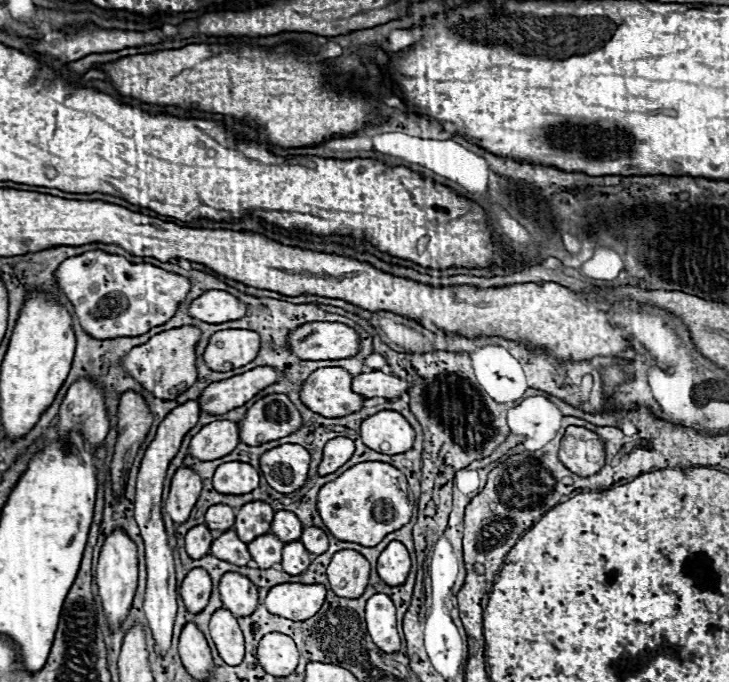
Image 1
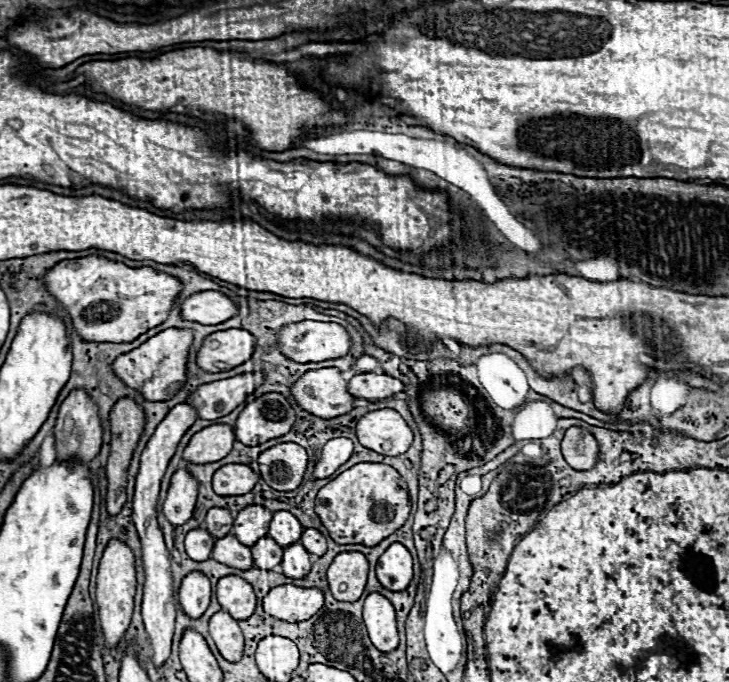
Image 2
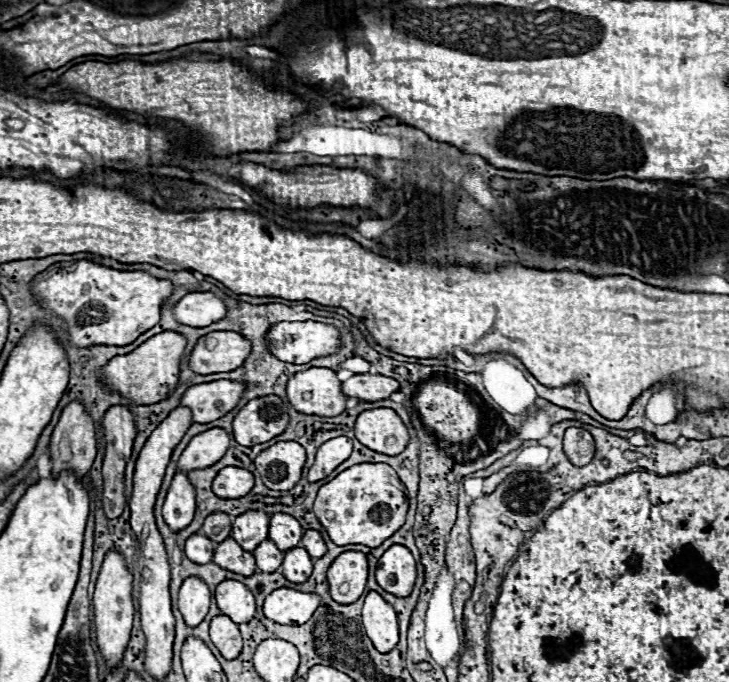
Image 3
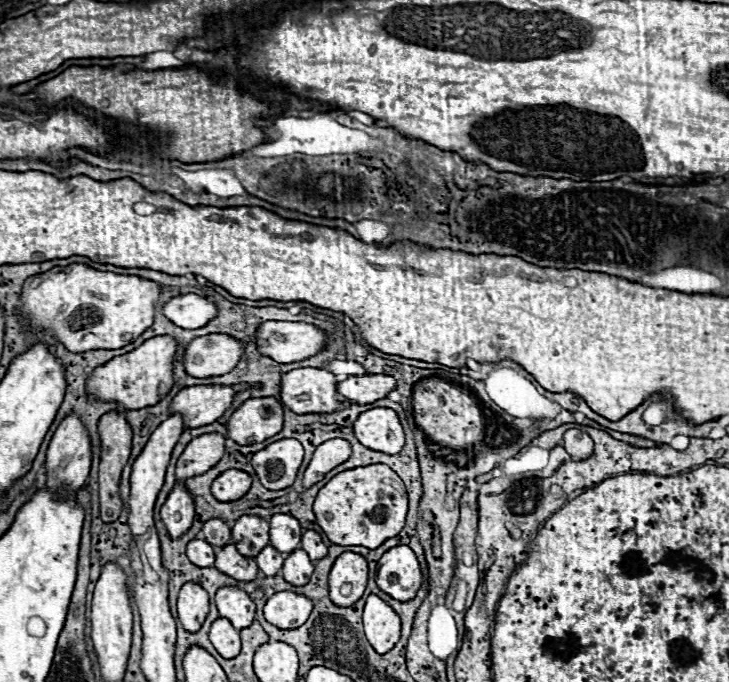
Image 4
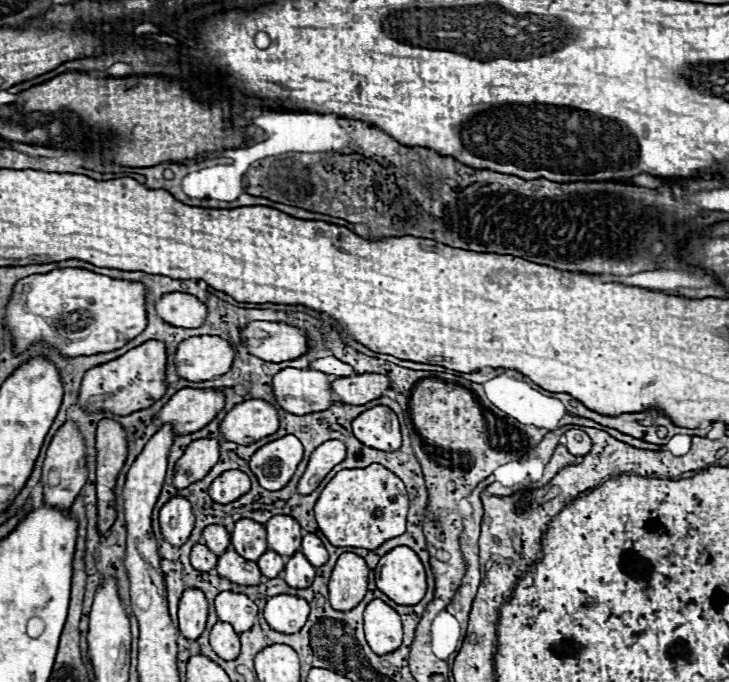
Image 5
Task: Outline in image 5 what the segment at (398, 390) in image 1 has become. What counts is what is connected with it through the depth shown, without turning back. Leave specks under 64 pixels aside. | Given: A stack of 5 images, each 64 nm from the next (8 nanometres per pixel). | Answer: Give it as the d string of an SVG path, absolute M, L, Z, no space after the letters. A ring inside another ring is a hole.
M354 374L346 378L338 378L332 382L332 392L340 398L342 404L362 406L372 402L388 390L390 380L382 374Z

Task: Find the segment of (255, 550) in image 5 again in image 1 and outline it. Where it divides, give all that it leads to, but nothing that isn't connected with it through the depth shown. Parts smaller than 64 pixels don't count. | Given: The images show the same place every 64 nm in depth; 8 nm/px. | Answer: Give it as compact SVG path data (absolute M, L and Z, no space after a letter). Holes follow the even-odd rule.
M248 502L238 510L234 530L240 536L240 540L250 544L254 538L258 538L270 530L272 516L274 516L274 510L268 504Z

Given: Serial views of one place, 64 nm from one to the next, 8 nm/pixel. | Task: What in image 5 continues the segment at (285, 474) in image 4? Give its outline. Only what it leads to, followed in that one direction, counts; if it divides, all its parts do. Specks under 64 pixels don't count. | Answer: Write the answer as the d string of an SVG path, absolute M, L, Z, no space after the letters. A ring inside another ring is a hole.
M286 434L258 448L250 458L250 470L254 472L262 488L276 492L290 482L300 460L302 460L300 440L292 434Z

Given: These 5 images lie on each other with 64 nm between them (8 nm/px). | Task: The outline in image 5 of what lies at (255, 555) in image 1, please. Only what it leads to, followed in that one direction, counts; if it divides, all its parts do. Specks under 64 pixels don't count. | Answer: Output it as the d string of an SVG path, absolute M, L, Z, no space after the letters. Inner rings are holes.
M266 550L264 556L260 556L258 560L258 568L266 578L278 578L284 570L284 558L272 550Z

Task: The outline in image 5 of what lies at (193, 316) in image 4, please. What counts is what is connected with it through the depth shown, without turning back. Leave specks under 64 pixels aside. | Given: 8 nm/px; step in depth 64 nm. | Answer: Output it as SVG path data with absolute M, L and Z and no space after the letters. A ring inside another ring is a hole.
M170 292L154 304L158 318L178 328L198 328L204 322L206 306L192 294Z

